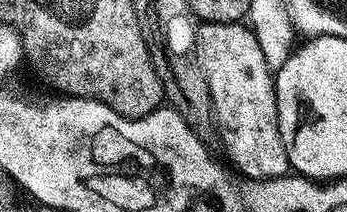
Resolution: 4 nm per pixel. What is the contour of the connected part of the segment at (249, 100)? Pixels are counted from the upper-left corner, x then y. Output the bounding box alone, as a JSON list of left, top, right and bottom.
[197,21,290,181]

